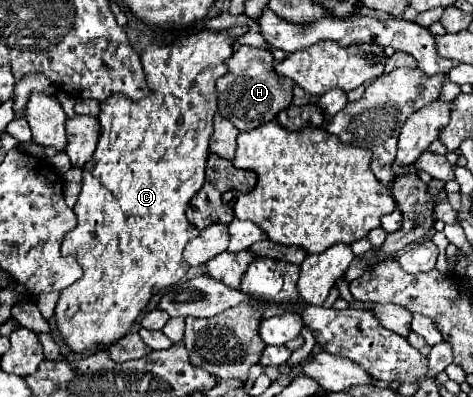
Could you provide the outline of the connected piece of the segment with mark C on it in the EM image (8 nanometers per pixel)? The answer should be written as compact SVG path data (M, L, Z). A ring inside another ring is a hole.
M233 27L223 33L199 31L189 35L189 47L181 43L159 45L151 43L141 55L145 79L151 89L147 101L127 101L127 97L113 97L101 103L99 123L101 135L97 149L83 167L83 189L73 207L77 227L69 231L61 245L61 255L75 255L83 267L83 277L61 291L55 307L55 327L73 355L95 353L119 341L135 325L137 317L147 309L153 293L179 283L189 265L181 253L199 229L189 223L185 211L191 199L205 183L205 165L209 155L209 137L213 133L213 115L217 111L215 81L227 73L225 59L231 57L233 41L245 33L247 27Z

